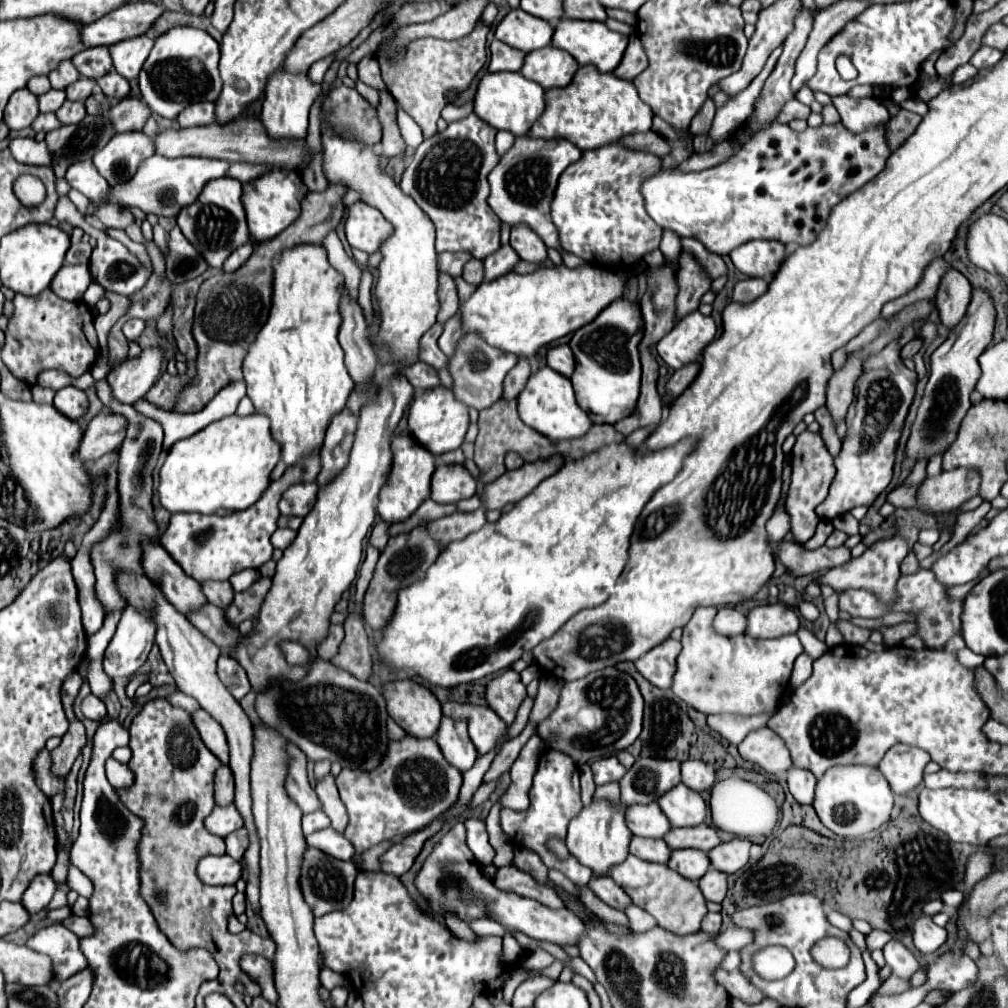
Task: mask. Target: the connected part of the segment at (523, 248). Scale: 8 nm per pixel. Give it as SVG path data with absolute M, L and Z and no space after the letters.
M519 223L519 225L511 227L509 245L517 251L517 255L523 261L531 261L531 263L547 261L547 247L545 247L545 243L527 225Z

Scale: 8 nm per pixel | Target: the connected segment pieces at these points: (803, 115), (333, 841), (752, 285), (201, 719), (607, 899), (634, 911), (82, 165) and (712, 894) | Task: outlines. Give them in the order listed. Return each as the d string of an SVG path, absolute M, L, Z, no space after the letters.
M791 99L789 105L783 105L783 109L777 117L779 117L781 123L789 123L791 119L807 119L809 113L811 113L811 109L807 105L799 103L797 99Z
M327 827L327 829L321 829L313 835L307 837L307 843L323 853L327 853L329 857L335 857L335 859L341 859L341 861L347 861L355 855L353 847L349 845L349 841L339 835L333 827Z
M745 279L737 281L733 287L733 301L747 305L753 303L757 297L761 297L767 291L767 281L765 279Z
M203 709L193 713L193 721L195 727L199 729L199 735L203 739L203 743L207 745L207 749L221 761L221 763L229 763L229 745L225 741L225 733L223 727Z
M603 875L603 877L593 877L589 883L591 883L591 889L595 891L595 895L597 895L603 903L607 903L609 907L619 909L619 911L625 911L625 909L631 905L629 895L627 895L611 877L607 877L607 875Z
M631 905L631 909L627 909L627 919L629 919L629 929L633 933L645 933L657 925L657 921L637 905Z
M79 161L79 163L71 165L71 169L67 169L65 177L67 177L69 185L79 189L85 197L89 197L89 201L95 201L95 197L103 197L103 193L107 193L107 189L109 189L107 181L99 175L93 161Z
M709 869L701 879L699 879L699 889L707 901L721 903L727 893L727 875L719 873L717 869Z

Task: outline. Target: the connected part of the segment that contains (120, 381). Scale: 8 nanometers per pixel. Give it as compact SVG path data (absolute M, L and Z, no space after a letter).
M151 345L143 349L139 357L127 357L107 377L113 395L129 405L139 401L157 381L165 355L167 349L163 345Z

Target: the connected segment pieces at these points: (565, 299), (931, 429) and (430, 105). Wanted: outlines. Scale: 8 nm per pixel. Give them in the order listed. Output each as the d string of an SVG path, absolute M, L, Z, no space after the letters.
M591 263L579 265L575 269L569 269L565 265L547 265L539 267L529 275L507 273L495 281L481 283L477 291L461 305L463 331L465 333L477 331L489 345L495 345L507 353L515 353L519 357L533 357L539 347L557 341L559 337L565 337L569 333L575 333L579 327L591 323L615 299L621 299L625 283L627 283L625 271L595 267Z
M975 289L971 291L971 303L963 317L963 321L949 333L947 341L933 353L931 357L931 375L925 387L923 401L919 405L915 423L911 427L911 437L907 441L905 455L917 459L931 459L935 453L949 449L955 441L959 425L965 413L971 407L969 395L979 381L979 355L991 345L993 341L993 327L995 327L995 303L989 291Z
M477 21L475 29L463 39L455 39L455 41L439 41L433 37L415 39L407 45L407 51L401 57L401 65L395 71L393 71L393 53L391 53L391 57L389 55L375 57L379 61L381 77L389 89L389 93L393 95L395 103L409 117L413 117L413 121L421 127L425 139L429 139L437 133L437 119L441 117L443 107L449 103L447 91L463 93L471 85L477 71L485 65L487 33L489 33L489 25L483 21Z

